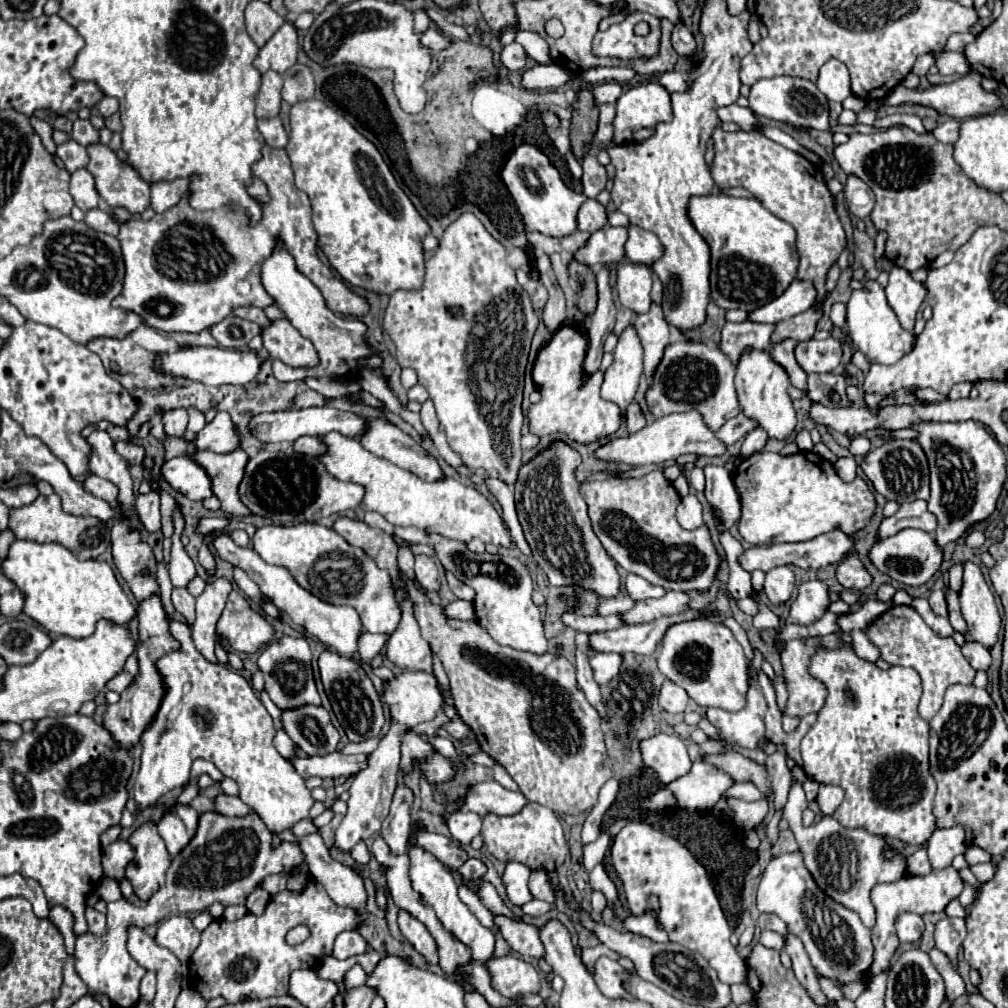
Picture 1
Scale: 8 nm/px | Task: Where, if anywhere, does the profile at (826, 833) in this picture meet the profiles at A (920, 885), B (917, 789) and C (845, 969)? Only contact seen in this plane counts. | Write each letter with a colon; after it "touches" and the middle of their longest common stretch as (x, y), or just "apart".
A: touches (871, 899)
B: touches (855, 828)
C: touches (829, 895)

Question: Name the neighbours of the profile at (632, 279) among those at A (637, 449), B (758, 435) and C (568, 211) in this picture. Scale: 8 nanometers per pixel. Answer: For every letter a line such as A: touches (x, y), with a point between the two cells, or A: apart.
A: apart
B: apart
C: apart

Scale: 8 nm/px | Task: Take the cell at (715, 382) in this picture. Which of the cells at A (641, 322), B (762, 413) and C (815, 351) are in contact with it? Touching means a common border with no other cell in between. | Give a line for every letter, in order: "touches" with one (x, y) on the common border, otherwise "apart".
A: touches (661, 359)
B: touches (735, 390)
C: apart

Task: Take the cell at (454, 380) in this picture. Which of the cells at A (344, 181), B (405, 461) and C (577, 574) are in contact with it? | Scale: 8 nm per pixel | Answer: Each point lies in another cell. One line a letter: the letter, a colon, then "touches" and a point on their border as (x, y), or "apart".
A: touches (416, 288)
B: apart
C: touches (517, 476)

